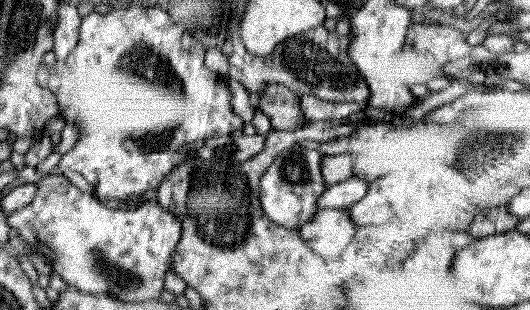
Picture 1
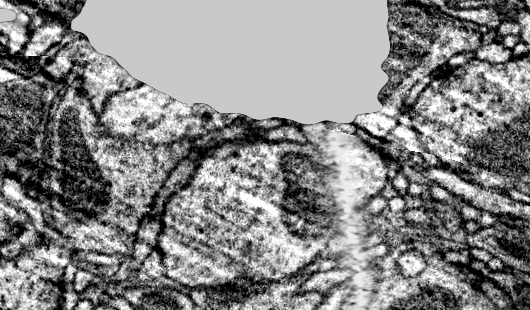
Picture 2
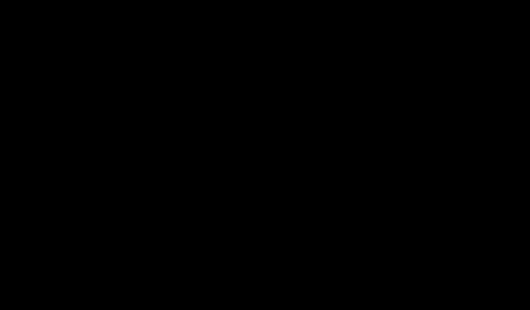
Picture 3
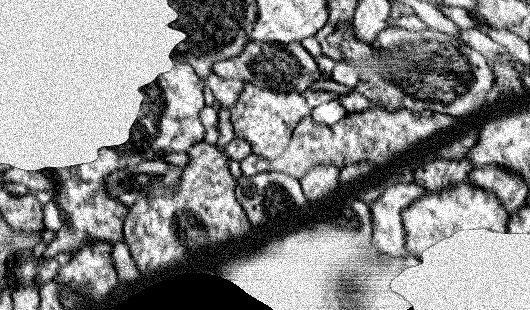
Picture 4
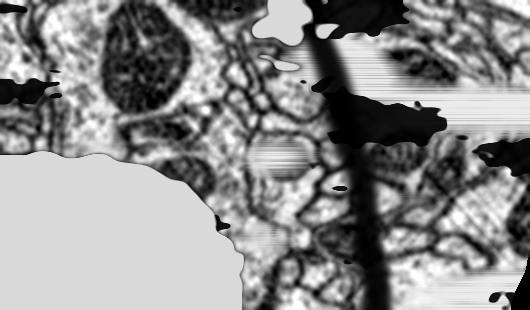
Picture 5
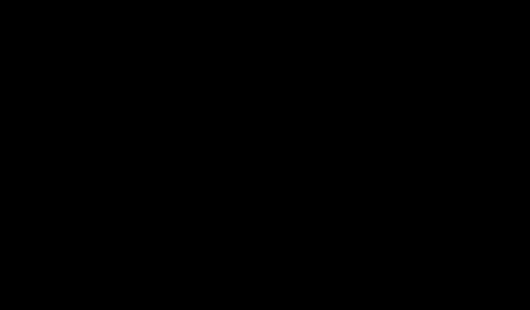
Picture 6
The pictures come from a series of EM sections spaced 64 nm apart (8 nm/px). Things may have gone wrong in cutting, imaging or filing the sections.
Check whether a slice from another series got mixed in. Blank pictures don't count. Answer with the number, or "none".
2

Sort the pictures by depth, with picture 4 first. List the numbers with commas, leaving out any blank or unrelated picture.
4, 5, 1

